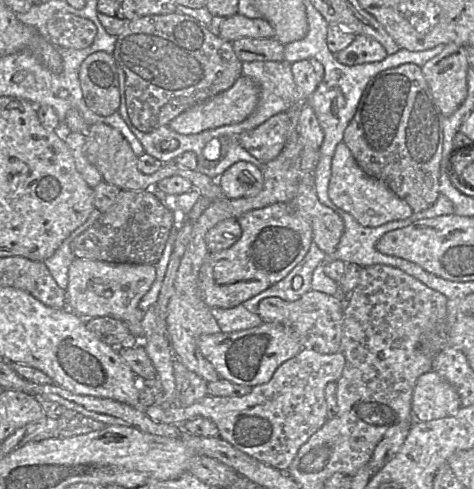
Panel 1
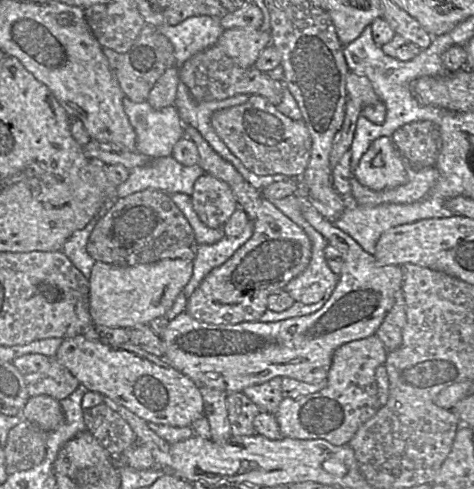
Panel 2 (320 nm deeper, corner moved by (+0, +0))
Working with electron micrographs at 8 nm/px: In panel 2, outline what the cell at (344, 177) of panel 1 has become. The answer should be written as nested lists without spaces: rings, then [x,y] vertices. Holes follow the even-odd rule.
[[[391,137],[371,143],[353,169],[353,178],[372,191],[390,190],[407,182],[406,164]]]

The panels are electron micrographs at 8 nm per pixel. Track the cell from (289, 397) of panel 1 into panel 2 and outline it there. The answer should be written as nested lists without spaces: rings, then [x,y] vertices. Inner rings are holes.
[[[375,335],[356,340],[337,348],[325,381],[325,387],[316,393],[299,398],[285,397],[273,414],[284,438],[316,440],[323,439],[333,445],[344,446],[350,442],[358,429],[371,419],[383,406],[378,397],[376,370],[383,366],[389,350]]]

